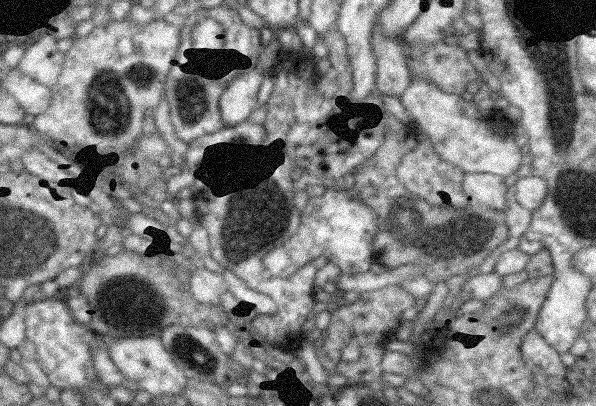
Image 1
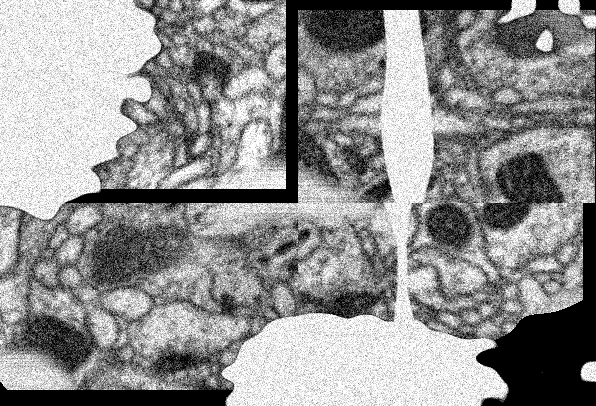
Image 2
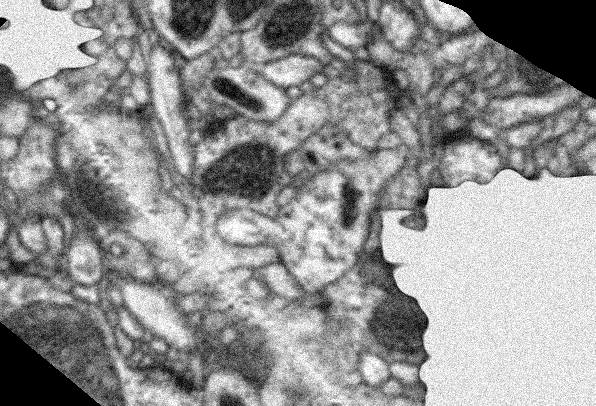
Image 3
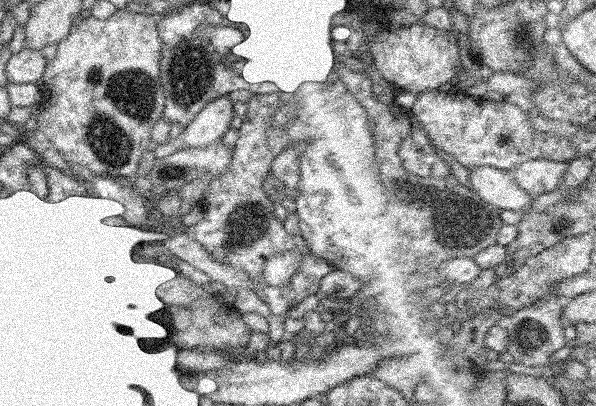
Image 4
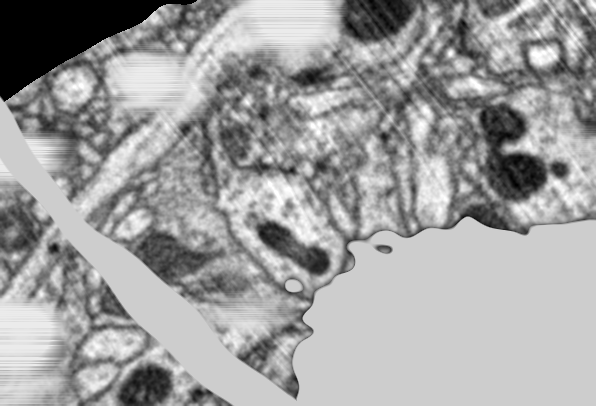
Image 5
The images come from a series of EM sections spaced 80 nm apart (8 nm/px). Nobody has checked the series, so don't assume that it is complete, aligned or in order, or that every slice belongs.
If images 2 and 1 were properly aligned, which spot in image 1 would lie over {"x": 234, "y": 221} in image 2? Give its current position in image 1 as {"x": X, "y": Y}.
{"x": 344, "y": 202}

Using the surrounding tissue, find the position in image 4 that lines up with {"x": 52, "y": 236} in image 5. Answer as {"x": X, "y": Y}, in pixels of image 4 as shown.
{"x": 499, "y": 312}

